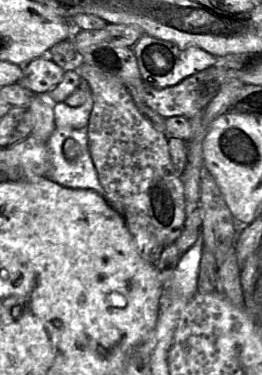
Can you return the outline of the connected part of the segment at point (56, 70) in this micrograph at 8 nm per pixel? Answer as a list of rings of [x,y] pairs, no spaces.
[[[43,55],[23,65],[18,84],[34,93],[46,94],[61,81],[64,73],[48,55]]]

